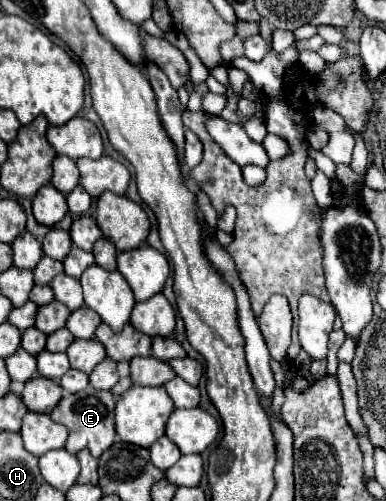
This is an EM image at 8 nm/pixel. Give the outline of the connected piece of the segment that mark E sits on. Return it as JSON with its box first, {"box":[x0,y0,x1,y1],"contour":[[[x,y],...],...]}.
{"box":[50,386,116,458],"contour":[[[88,386],[86,390],[82,390],[78,394],[64,394],[60,404],[52,410],[50,418],[68,428],[66,450],[70,454],[78,454],[80,450],[88,448],[94,458],[100,458],[102,452],[108,450],[108,446],[112,446],[112,442],[116,438],[114,408],[116,408],[116,402],[114,402],[112,392],[102,392],[102,390]]]}

